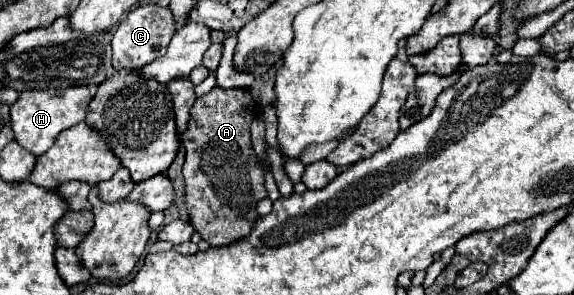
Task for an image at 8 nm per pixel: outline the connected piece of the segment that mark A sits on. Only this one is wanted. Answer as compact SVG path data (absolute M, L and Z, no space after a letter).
M212 88L208 94L196 98L190 110L188 130L182 134L182 144L186 148L186 162L182 168L186 182L184 204L190 216L190 224L210 246L226 246L244 236L248 236L258 212L256 202L266 198L264 190L264 174L258 164L258 156L250 144L250 120L256 118L258 106L254 104L248 90L238 88Z

